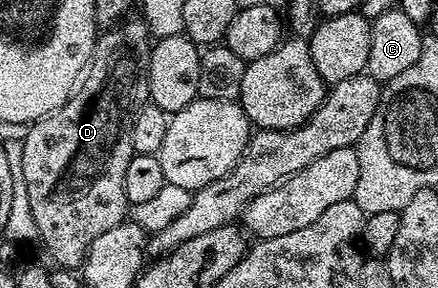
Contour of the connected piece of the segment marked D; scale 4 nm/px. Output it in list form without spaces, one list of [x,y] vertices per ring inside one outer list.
[[[125,19],[119,26],[97,35],[92,60],[76,91],[58,110],[35,121],[23,138],[22,160],[18,166],[26,178],[30,208],[34,213],[34,222],[38,225],[38,240],[48,247],[49,254],[64,270],[79,269],[94,238],[125,223],[130,212],[126,198],[126,170],[134,155],[132,123],[140,107],[149,103],[148,59],[152,53],[147,25],[143,19],[132,19]]]

